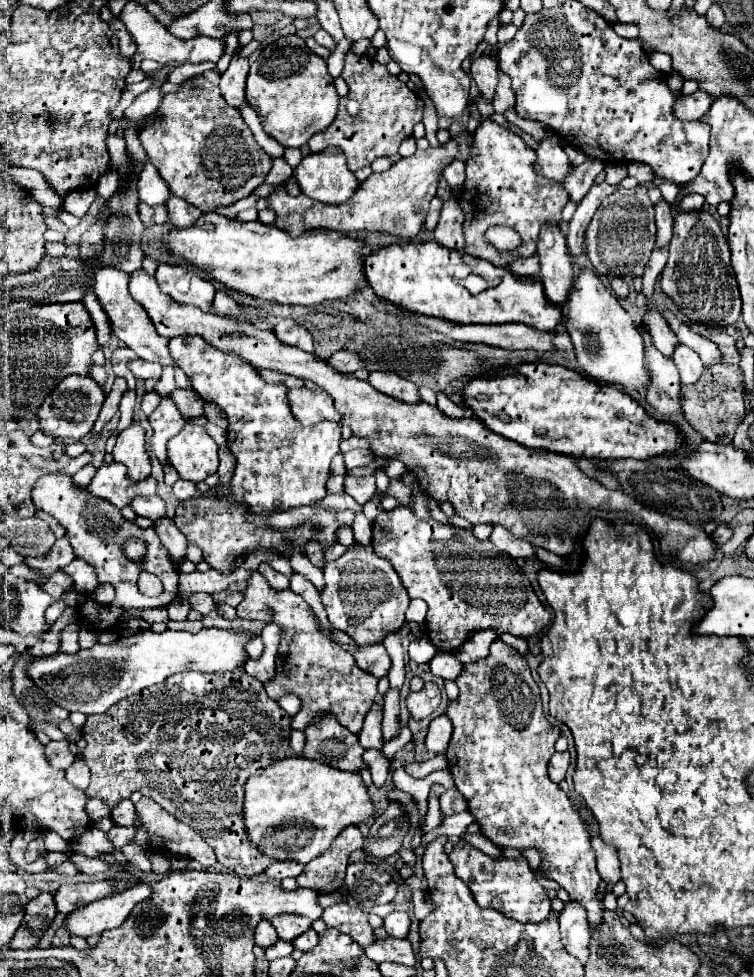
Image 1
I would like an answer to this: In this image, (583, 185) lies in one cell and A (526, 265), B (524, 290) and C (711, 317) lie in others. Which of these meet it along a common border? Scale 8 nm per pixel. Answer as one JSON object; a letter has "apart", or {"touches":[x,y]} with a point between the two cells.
{"A":"apart","B":"apart","C":"apart"}

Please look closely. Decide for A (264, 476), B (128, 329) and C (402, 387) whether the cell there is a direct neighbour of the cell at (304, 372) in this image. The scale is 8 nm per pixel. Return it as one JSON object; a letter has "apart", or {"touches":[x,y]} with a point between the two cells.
{"A":{"touches":[218,347]},"B":{"touches":[145,310]},"C":{"touches":[390,396]}}

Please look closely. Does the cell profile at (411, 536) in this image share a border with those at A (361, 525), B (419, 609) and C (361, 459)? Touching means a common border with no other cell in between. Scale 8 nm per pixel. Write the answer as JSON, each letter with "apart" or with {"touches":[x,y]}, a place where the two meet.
{"A":{"touches":[371,533]},"B":{"touches":[426,606]},"C":"apart"}

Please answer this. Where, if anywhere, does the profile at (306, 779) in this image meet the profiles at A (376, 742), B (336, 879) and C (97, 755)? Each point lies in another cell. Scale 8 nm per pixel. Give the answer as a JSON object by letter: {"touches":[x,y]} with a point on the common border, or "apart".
{"A":"apart","B":{"touches":[330,844]},"C":{"touches":[243,810]}}

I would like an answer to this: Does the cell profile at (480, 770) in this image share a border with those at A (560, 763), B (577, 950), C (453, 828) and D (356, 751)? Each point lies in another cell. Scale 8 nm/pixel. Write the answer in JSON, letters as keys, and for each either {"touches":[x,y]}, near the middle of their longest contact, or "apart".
{"A":{"touches":[548,772]},"B":{"touches":[583,908]},"C":{"touches":[472,814]},"D":"apart"}

